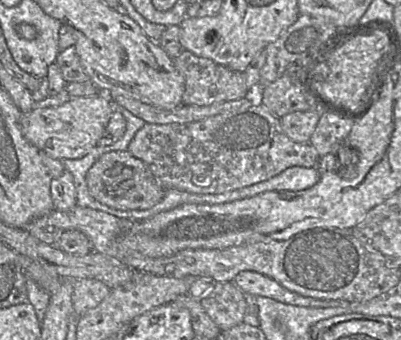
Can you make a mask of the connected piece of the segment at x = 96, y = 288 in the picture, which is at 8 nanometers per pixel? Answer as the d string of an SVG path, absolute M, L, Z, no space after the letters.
M92 278L77 279L73 282L71 295L73 313L82 316L96 307L111 291L102 281Z

